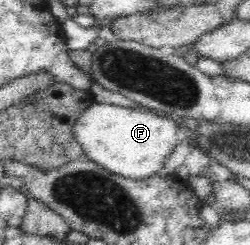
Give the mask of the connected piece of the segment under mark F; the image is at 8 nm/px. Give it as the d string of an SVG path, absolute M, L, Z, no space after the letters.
M94 102L75 120L74 138L82 146L85 158L98 164L99 168L130 180L148 180L162 170L167 156L182 141L175 121L141 107Z

